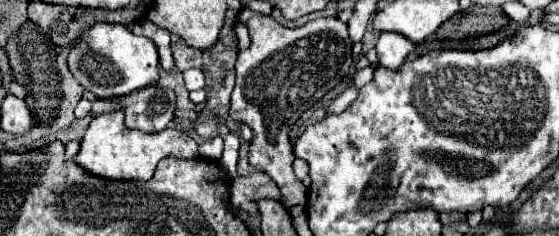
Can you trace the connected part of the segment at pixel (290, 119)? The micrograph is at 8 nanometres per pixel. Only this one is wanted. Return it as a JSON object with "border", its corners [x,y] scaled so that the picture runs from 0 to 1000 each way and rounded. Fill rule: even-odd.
{"border":[[[458,68],[444,85],[444,127],[451,195],[426,220],[411,500],[451,542],[454,585],[444,627],[447,695],[487,746],[512,881],[547,864],[551,797],[522,729],[526,644],[515,559],[565,424],[623,314],[630,280],[630,169],[623,161],[619,102],[605,68],[565,76],[537,119],[512,119],[487,68]]]}

